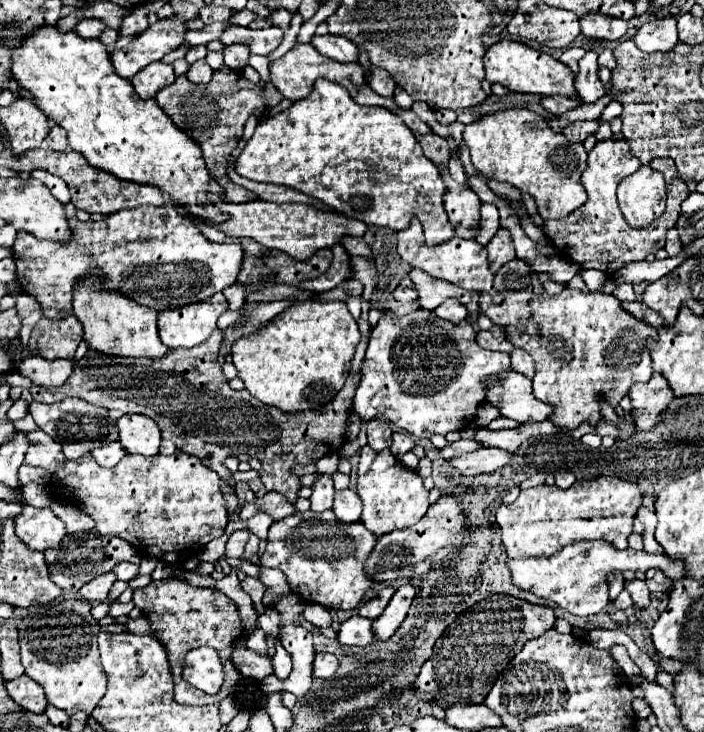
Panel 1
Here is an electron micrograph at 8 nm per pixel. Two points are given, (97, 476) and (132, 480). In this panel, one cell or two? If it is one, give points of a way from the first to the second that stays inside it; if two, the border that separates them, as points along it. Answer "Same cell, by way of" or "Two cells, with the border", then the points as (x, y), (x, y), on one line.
Same cell, by way of (118, 489)

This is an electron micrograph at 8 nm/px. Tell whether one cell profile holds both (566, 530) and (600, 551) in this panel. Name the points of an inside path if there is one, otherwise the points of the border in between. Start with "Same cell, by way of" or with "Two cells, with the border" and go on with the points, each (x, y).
Two cells, with the border (508, 558), (554, 555), (563, 547), (569, 545), (569, 543), (580, 540), (603, 540), (618, 550), (628, 547)

